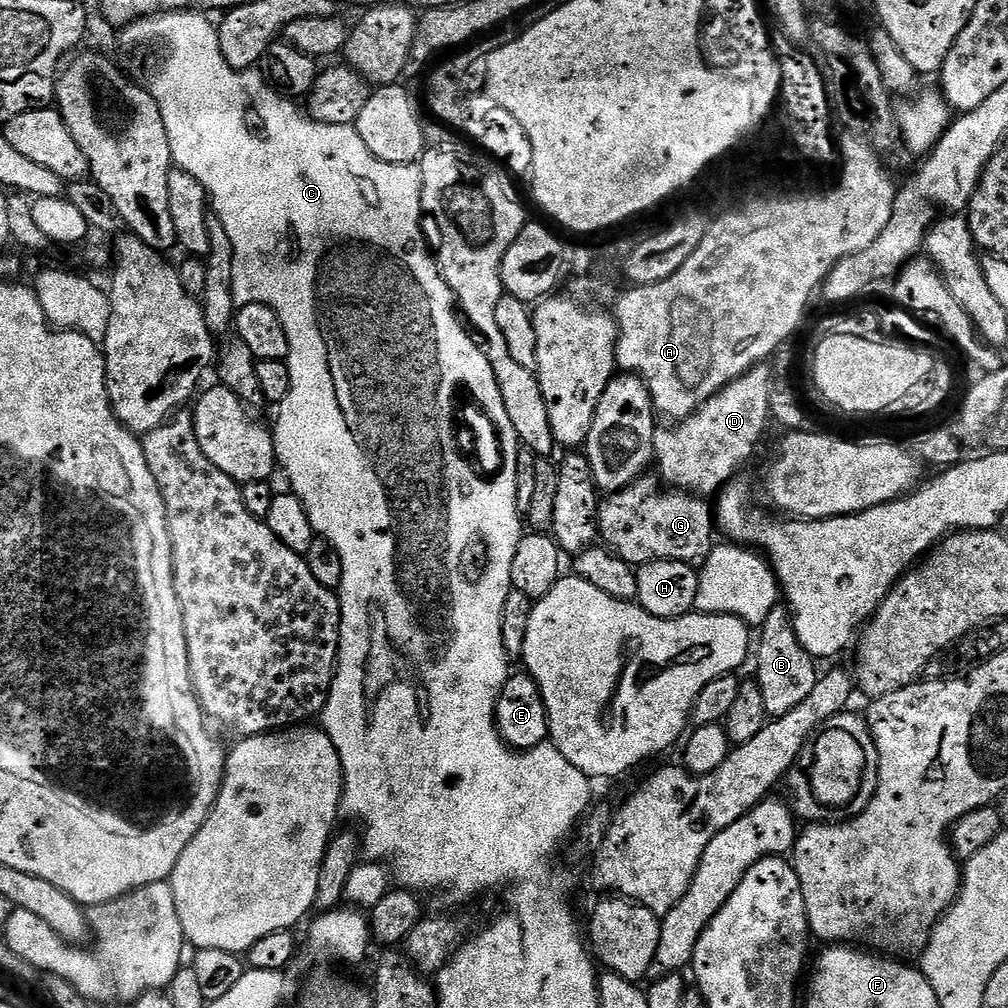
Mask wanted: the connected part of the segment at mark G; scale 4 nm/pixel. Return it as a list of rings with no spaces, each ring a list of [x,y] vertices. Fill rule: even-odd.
[[[655,475],[640,476],[621,492],[605,495],[598,509],[598,536],[627,564],[639,566],[669,560],[699,566],[714,547],[714,508],[703,496],[663,490]]]

